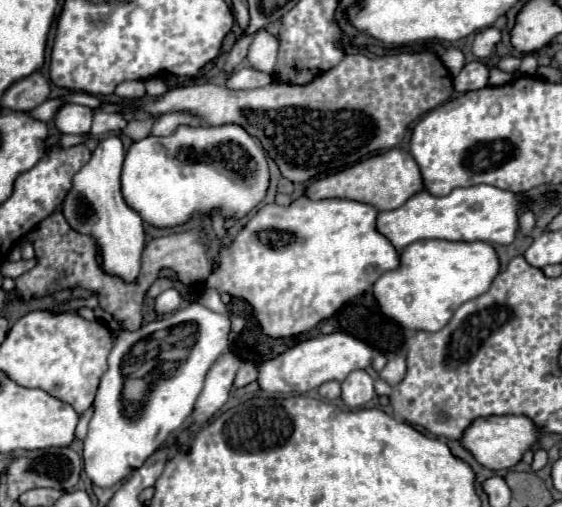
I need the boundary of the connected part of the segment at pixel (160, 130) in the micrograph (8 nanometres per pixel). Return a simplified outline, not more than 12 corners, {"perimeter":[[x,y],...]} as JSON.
{"perimeter":[[163,114],[155,118],[149,134],[169,136],[181,124],[201,124],[189,114]]}

